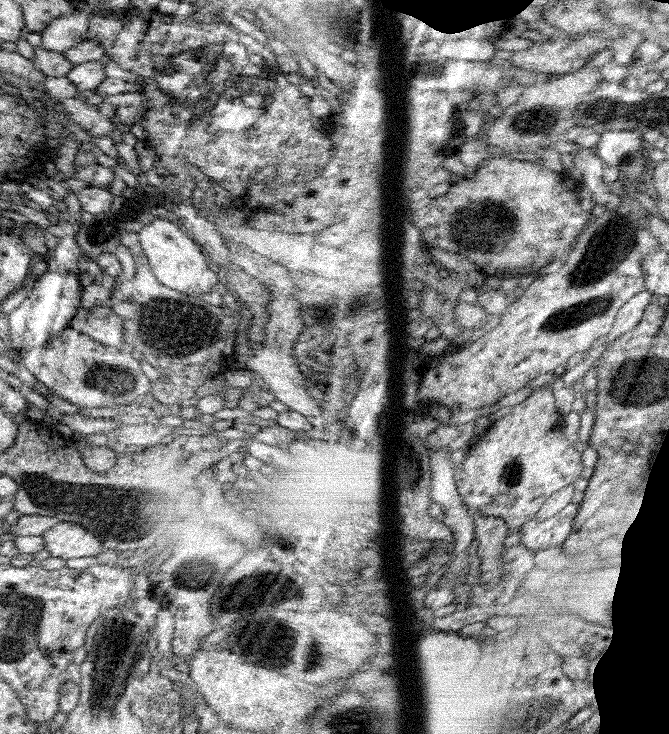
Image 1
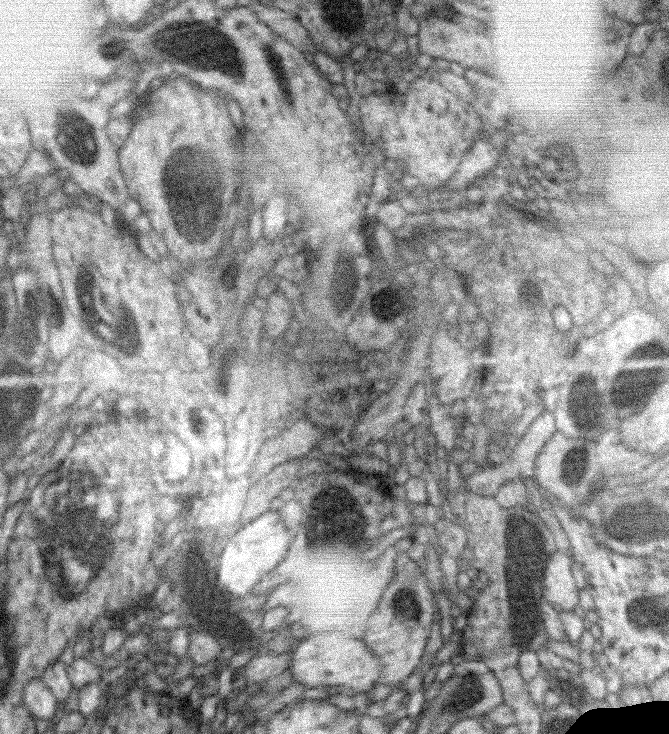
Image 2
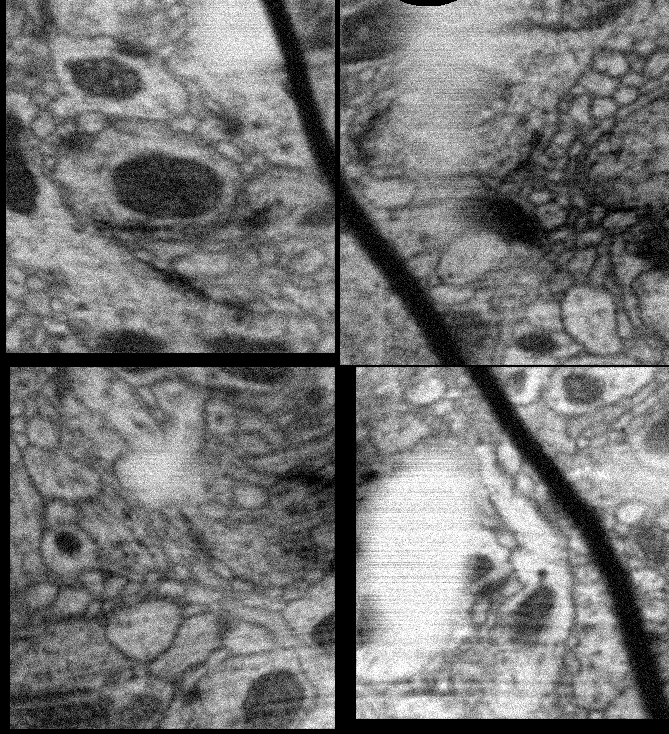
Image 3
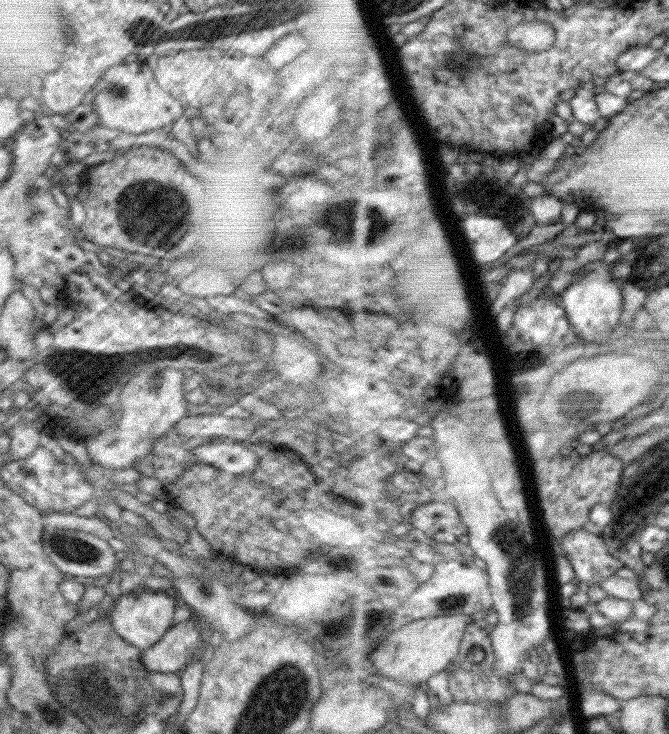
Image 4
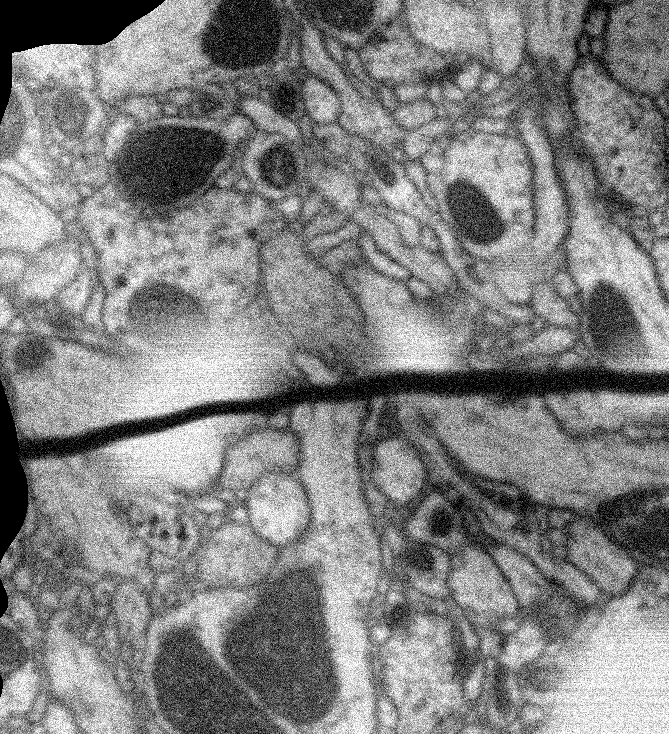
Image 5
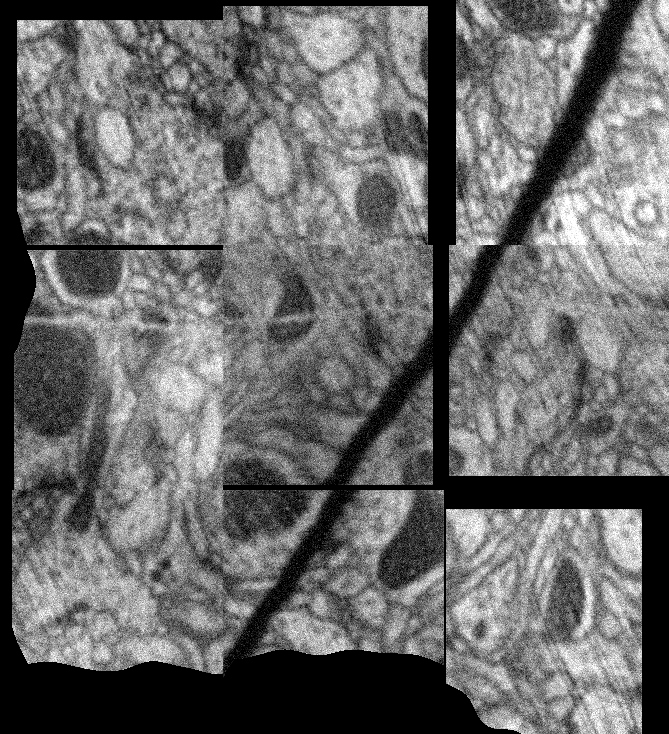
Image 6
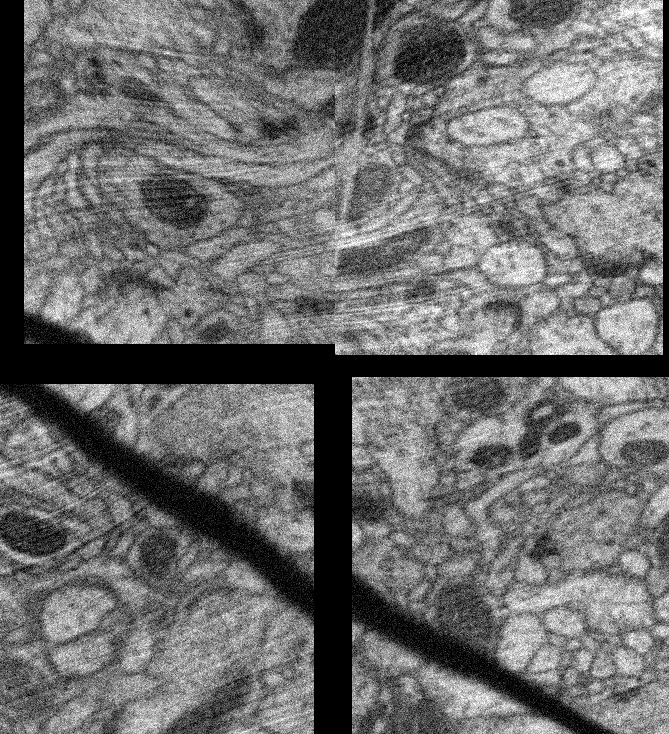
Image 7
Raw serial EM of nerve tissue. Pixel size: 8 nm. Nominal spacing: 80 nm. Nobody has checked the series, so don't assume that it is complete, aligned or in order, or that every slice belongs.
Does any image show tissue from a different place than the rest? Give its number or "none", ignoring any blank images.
5

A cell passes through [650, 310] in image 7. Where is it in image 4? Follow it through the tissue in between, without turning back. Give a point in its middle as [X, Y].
[595, 304]

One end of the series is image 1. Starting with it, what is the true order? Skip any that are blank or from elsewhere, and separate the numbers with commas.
1, 2, 3, 4, 6, 7

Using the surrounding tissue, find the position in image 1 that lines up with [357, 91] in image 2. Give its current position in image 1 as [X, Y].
[561, 393]

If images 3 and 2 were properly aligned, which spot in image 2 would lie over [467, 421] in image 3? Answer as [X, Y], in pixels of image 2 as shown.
[443, 443]

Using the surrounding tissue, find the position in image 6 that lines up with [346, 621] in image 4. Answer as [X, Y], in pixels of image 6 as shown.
[623, 319]

